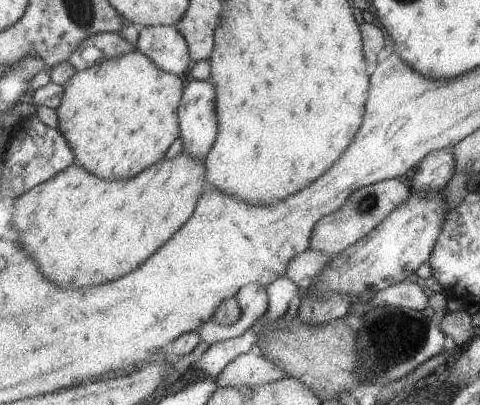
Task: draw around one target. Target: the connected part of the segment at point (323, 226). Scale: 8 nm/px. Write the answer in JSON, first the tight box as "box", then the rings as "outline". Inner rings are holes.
{"box":[312,179,412,255],"outline":[[[387,179],[377,184],[356,190],[351,198],[338,210],[323,217],[314,230],[312,249],[339,255],[371,234],[389,215],[410,198],[412,188],[401,179]]]}

